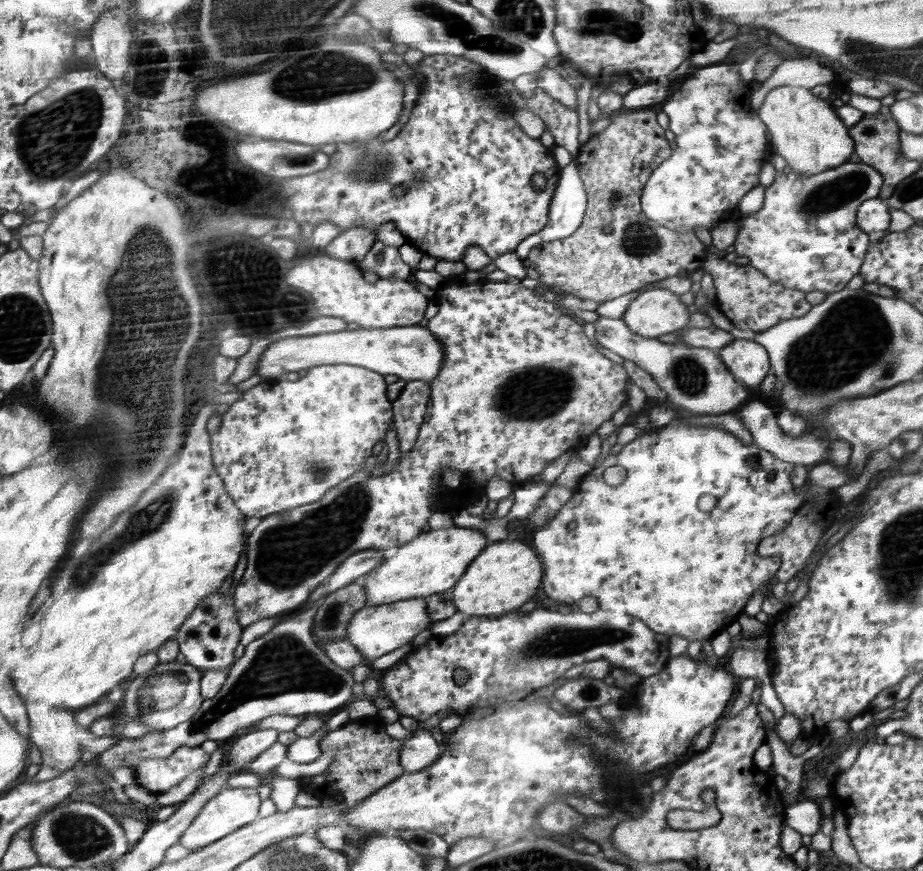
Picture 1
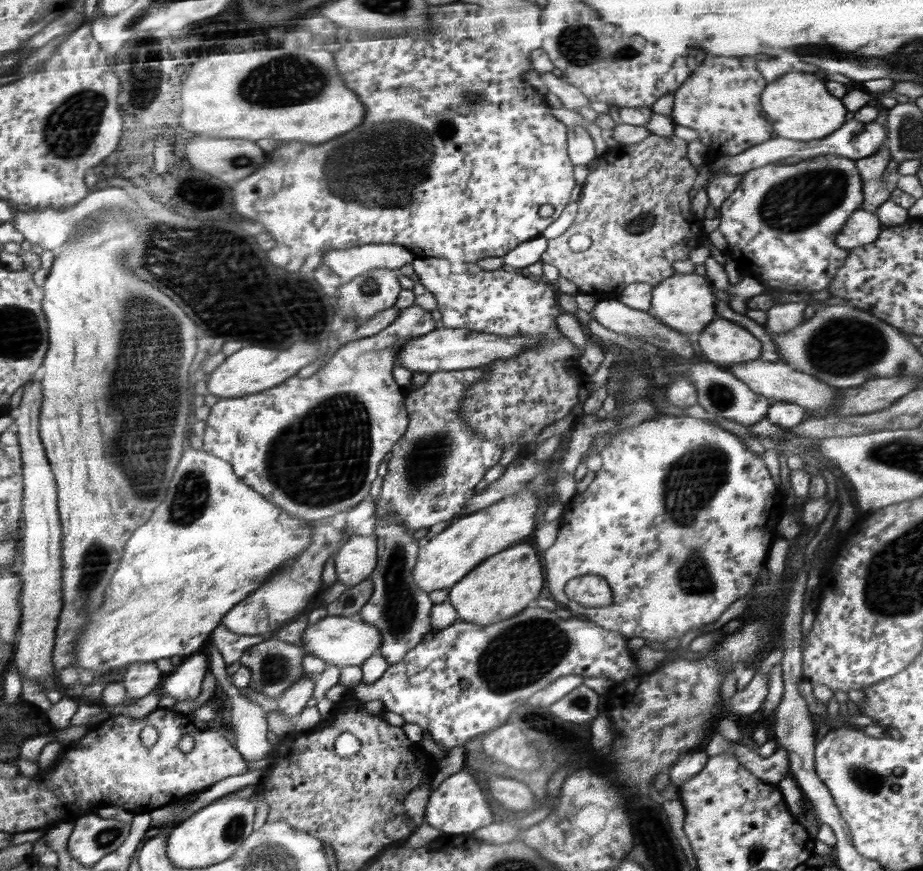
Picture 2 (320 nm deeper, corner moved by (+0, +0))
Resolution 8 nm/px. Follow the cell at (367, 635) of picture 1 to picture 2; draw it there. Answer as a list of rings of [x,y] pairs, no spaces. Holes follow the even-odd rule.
[[[353,614],[352,616],[327,616],[316,624],[309,624],[300,647],[305,651],[305,656],[313,654],[316,658],[325,660],[327,664],[343,668],[361,665],[366,658],[380,650],[382,642],[382,631],[378,627],[364,620],[362,615]]]

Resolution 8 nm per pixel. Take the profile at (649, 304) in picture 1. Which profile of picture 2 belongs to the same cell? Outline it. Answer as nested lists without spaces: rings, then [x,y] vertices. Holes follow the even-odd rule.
[[[675,273],[653,288],[651,308],[648,312],[670,328],[680,330],[680,333],[701,332],[714,318],[714,302],[716,298],[706,282],[706,276]]]

